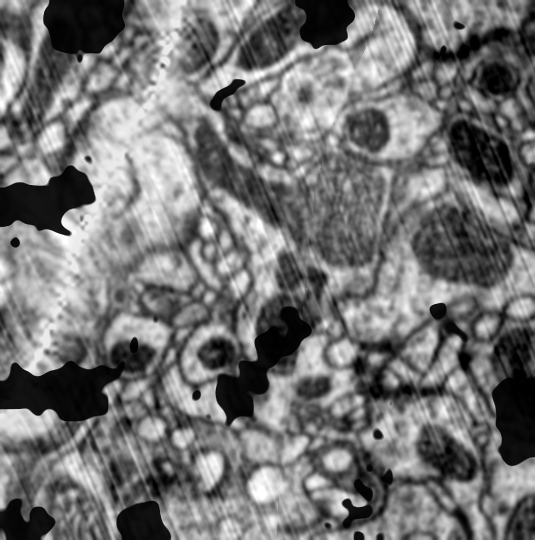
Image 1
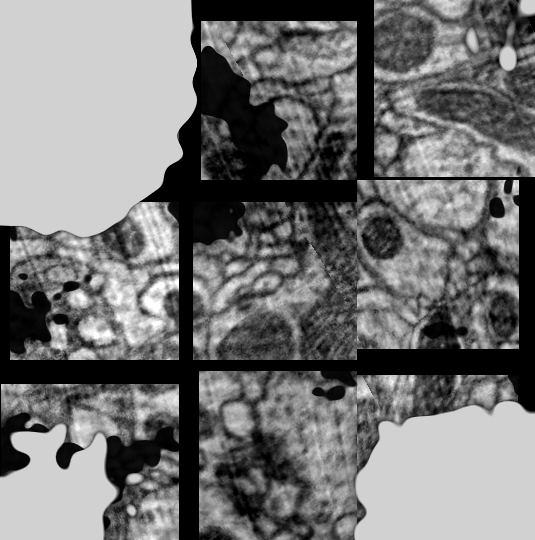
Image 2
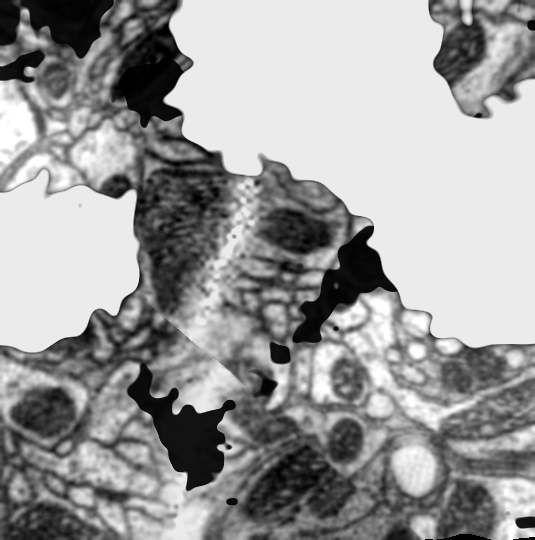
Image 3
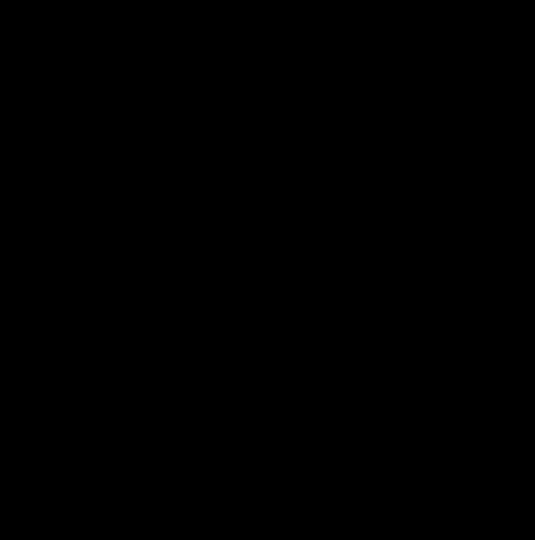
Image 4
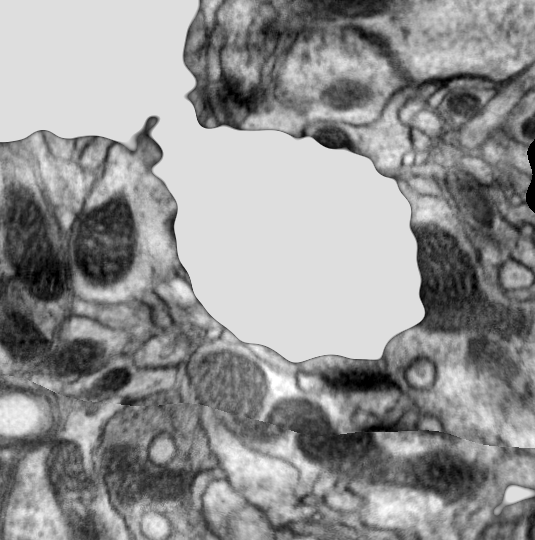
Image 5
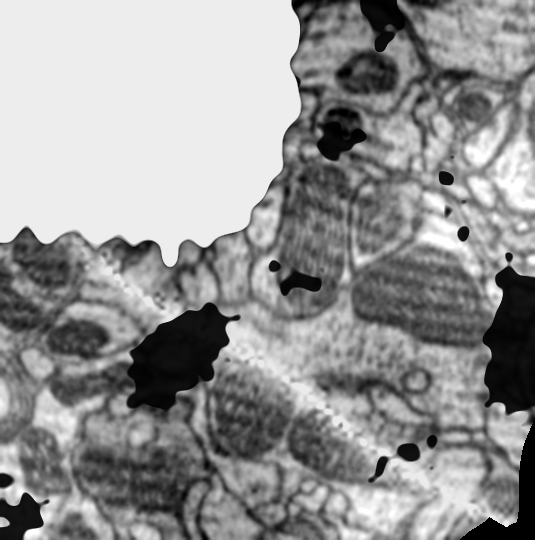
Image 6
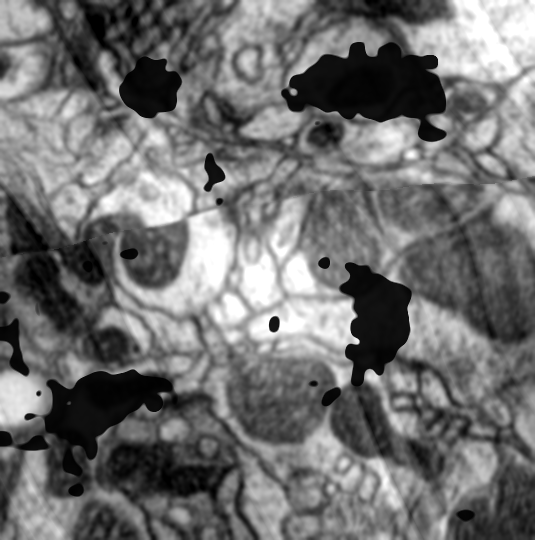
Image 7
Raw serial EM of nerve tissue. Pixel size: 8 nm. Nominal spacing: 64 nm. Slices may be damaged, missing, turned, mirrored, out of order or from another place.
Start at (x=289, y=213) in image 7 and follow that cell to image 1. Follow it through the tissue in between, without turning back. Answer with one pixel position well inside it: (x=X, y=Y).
(x=228, y=266)

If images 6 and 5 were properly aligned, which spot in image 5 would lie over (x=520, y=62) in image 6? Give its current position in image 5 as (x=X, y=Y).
(x=511, y=64)

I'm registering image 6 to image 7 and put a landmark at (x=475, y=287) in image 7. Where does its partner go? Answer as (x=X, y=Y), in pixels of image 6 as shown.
(x=419, y=305)

